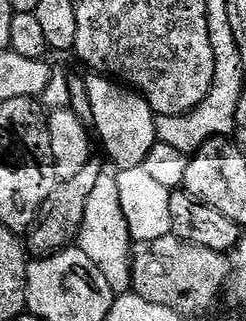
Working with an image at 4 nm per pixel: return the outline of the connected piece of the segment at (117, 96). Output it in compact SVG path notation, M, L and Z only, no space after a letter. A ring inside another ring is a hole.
M104 75L90 76L86 83L94 116L92 128L101 136L105 153L117 164L118 170L144 166L151 147L158 144L156 116L140 93Z

